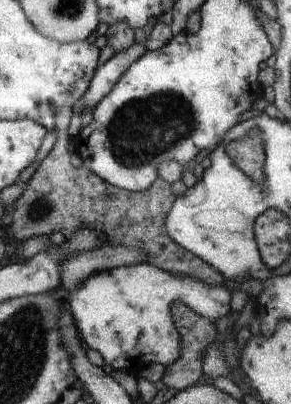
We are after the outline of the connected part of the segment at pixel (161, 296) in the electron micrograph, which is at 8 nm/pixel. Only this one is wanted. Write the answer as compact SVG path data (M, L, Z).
M146 261L141 264L119 266L109 271L95 273L85 281L85 285L81 285L73 293L65 294L63 298L64 305L73 317L74 325L79 331L85 348L97 351L106 364L114 370L127 371L135 376L148 363L159 363L167 368L173 361L177 361L177 357L181 353L181 336L173 323L171 313L171 308L177 301L181 301L193 309L199 317L214 324L231 313L231 300L232 294L226 286L207 285L192 277L177 277L167 271L161 271L154 265L149 265Z

